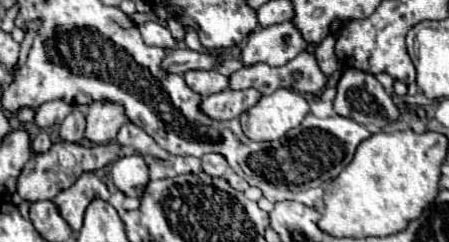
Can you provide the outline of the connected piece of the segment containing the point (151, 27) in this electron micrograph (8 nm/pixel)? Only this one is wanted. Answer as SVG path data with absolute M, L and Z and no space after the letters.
M147 21L147 23L139 23L137 25L141 29L143 41L147 45L153 47L161 47L161 49L173 49L177 47L177 41L173 39L173 35L169 33L169 29L165 25L161 25L159 21Z

